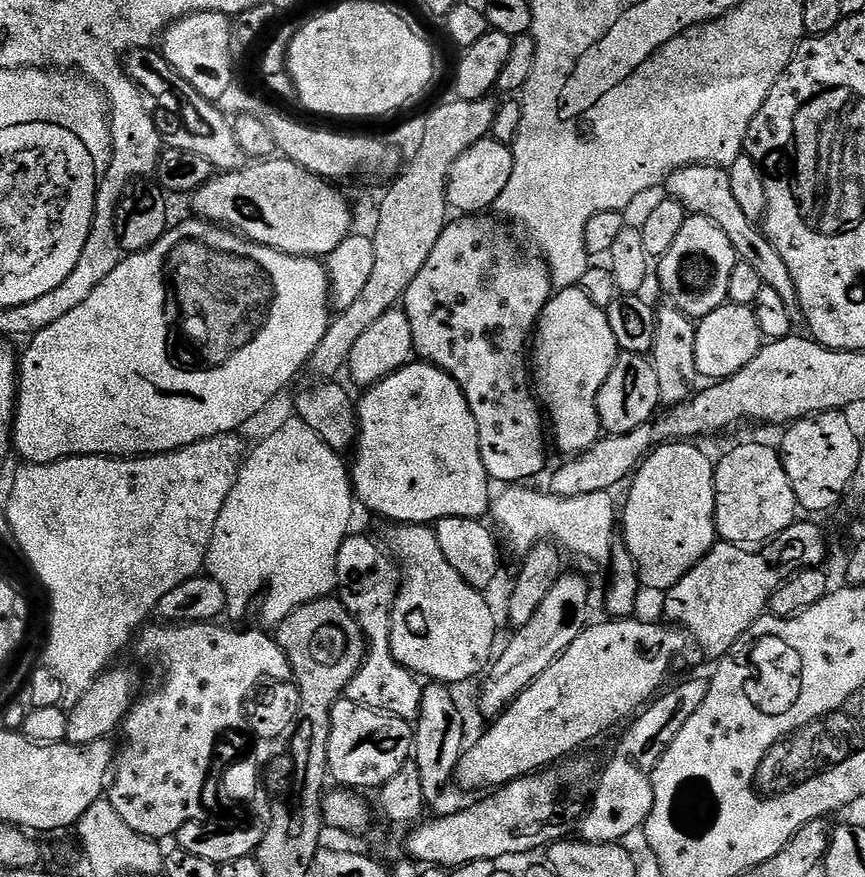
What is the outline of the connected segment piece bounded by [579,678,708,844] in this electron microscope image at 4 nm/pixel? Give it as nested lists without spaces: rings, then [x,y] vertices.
[[[704,678],[684,680],[677,688],[671,688],[657,695],[623,729],[624,737],[617,742],[616,749],[613,750],[612,757],[609,758],[608,765],[605,766],[604,773],[596,784],[592,805],[589,806],[588,813],[580,824],[579,835],[587,843],[615,844],[623,841],[625,839],[623,836],[630,835],[635,828],[636,831],[643,829],[645,822],[648,821],[648,815],[654,806],[652,771],[656,769],[656,763],[662,758],[670,742],[678,738],[678,730],[686,726],[690,714],[694,714],[694,710],[702,706],[702,698],[706,698],[708,680]]]

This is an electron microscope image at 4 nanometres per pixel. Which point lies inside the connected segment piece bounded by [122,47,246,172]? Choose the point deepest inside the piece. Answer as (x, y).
(186, 120)

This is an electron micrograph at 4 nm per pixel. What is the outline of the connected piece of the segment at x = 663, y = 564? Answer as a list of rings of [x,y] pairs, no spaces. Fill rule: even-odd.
[[[669,442],[659,445],[652,449],[647,456],[644,457],[643,464],[636,469],[631,477],[630,485],[632,489],[628,492],[628,501],[622,504],[622,543],[630,550],[630,554],[634,558],[634,562],[640,571],[640,583],[645,589],[653,588],[657,594],[663,594],[669,588],[680,581],[687,573],[697,564],[709,550],[713,544],[717,543],[716,535],[716,469],[714,467],[713,457],[708,457],[697,445],[692,442]]]

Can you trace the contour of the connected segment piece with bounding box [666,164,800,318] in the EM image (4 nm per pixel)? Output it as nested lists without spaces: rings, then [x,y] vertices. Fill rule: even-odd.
[[[691,164],[685,168],[674,170],[666,181],[667,195],[671,199],[679,200],[680,205],[688,209],[689,213],[697,216],[710,218],[730,238],[730,246],[734,246],[737,257],[743,263],[754,266],[758,278],[766,288],[773,288],[786,302],[786,310],[796,318],[800,316],[800,303],[798,302],[798,290],[794,286],[794,278],[790,278],[790,270],[786,267],[786,262],[782,262],[782,254],[774,250],[774,246],[768,241],[767,236],[757,225],[746,218],[746,214],[739,208],[738,201],[734,199],[734,190],[730,186],[730,178],[725,169],[713,164]]]

